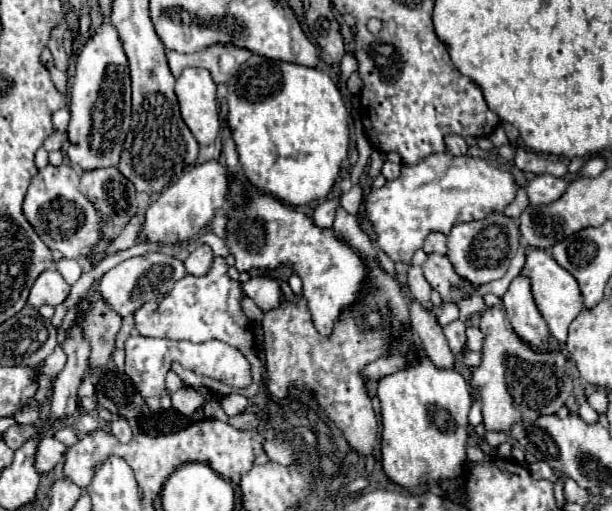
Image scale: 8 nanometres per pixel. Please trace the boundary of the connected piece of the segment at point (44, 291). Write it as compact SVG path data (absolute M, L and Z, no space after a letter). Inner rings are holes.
M43 271L29 293L27 303L33 307L41 307L41 305L59 305L67 299L69 295L69 285L65 283L65 279L59 275L59 271Z

